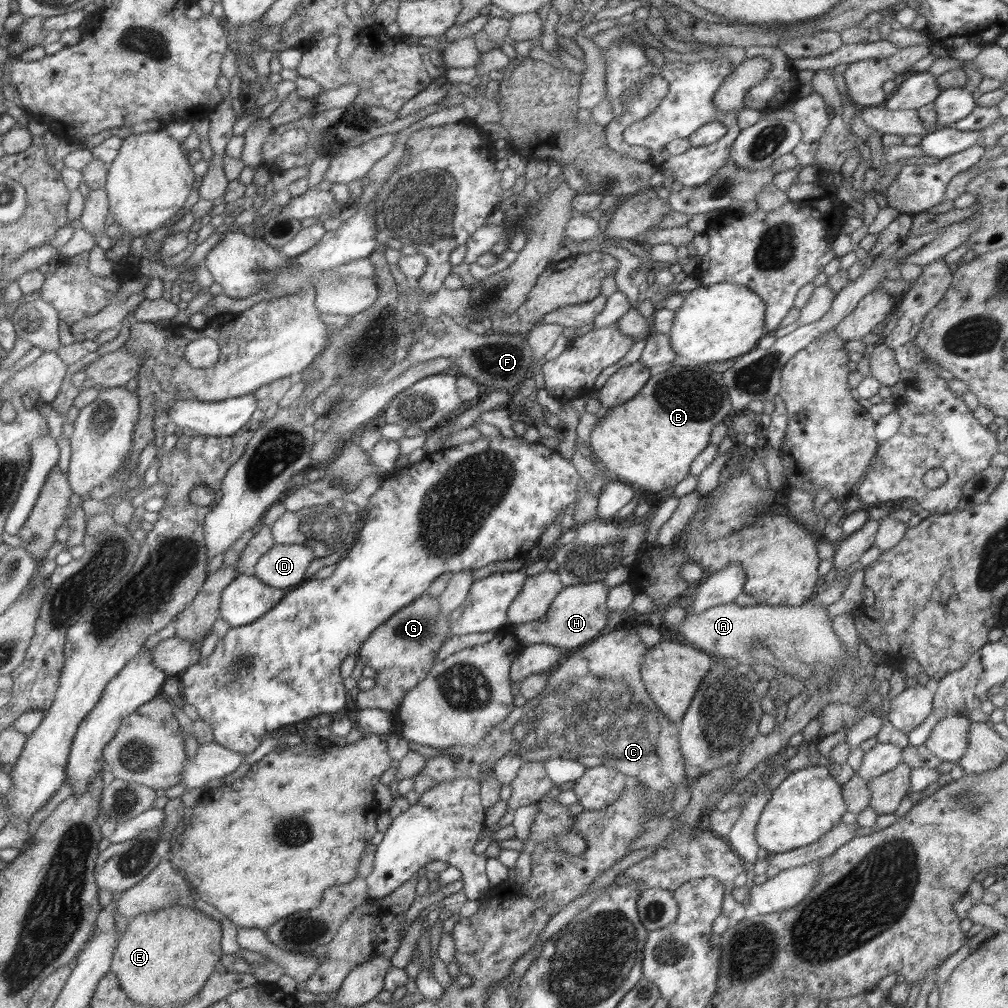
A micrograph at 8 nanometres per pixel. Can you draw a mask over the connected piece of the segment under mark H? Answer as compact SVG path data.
M603 581L574 584L562 587L547 610L545 622L532 621L515 626L513 636L521 647L547 644L562 651L571 652L597 639L607 624L606 600L609 586Z

